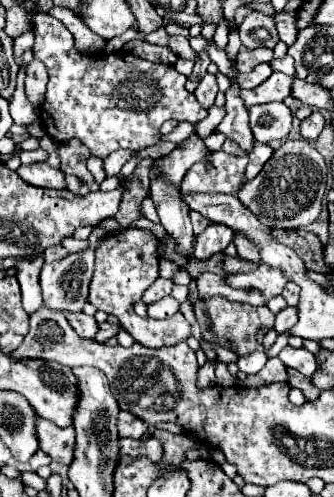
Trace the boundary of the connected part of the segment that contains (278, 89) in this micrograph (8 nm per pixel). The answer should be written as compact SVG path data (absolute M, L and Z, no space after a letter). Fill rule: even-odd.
M273 71L273 75L263 81L263 85L249 89L249 91L241 91L241 99L245 101L247 107L251 105L261 105L261 103L273 103L273 101L283 101L285 97L291 95L291 83L295 81L295 75L289 77L285 73Z

